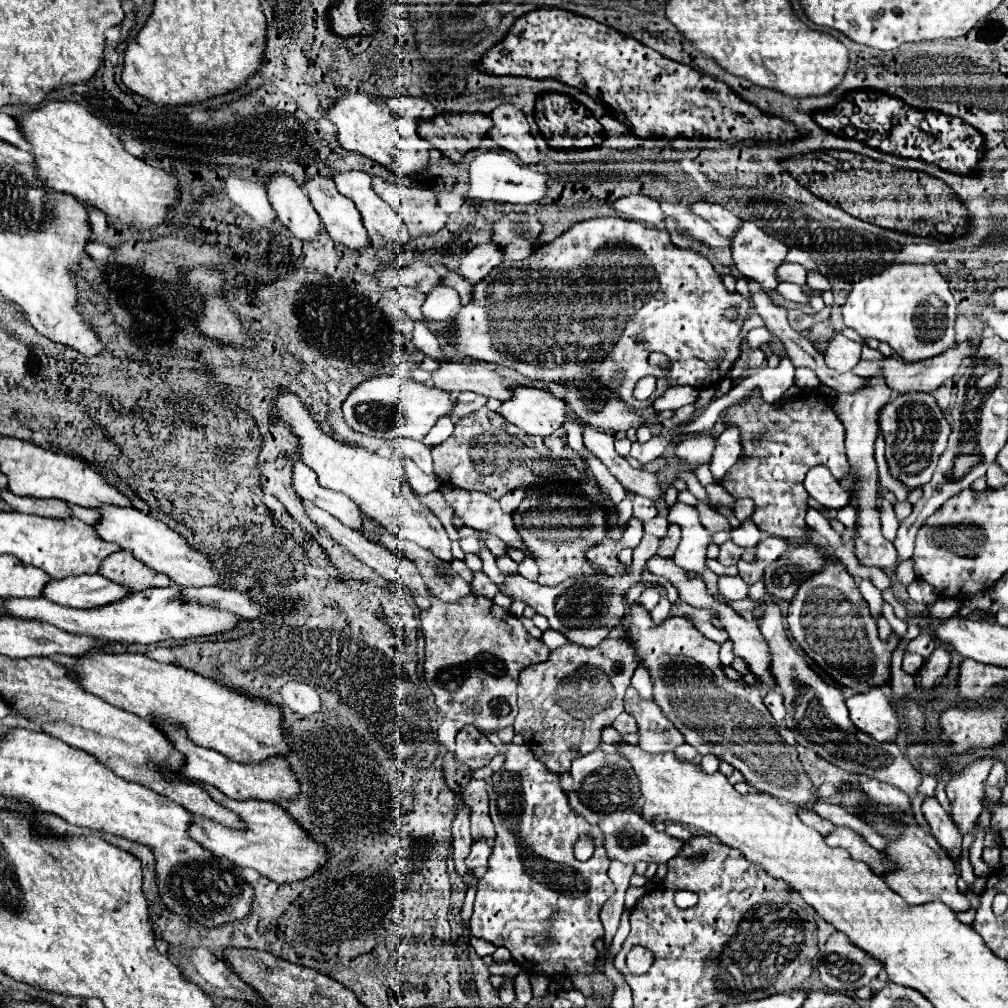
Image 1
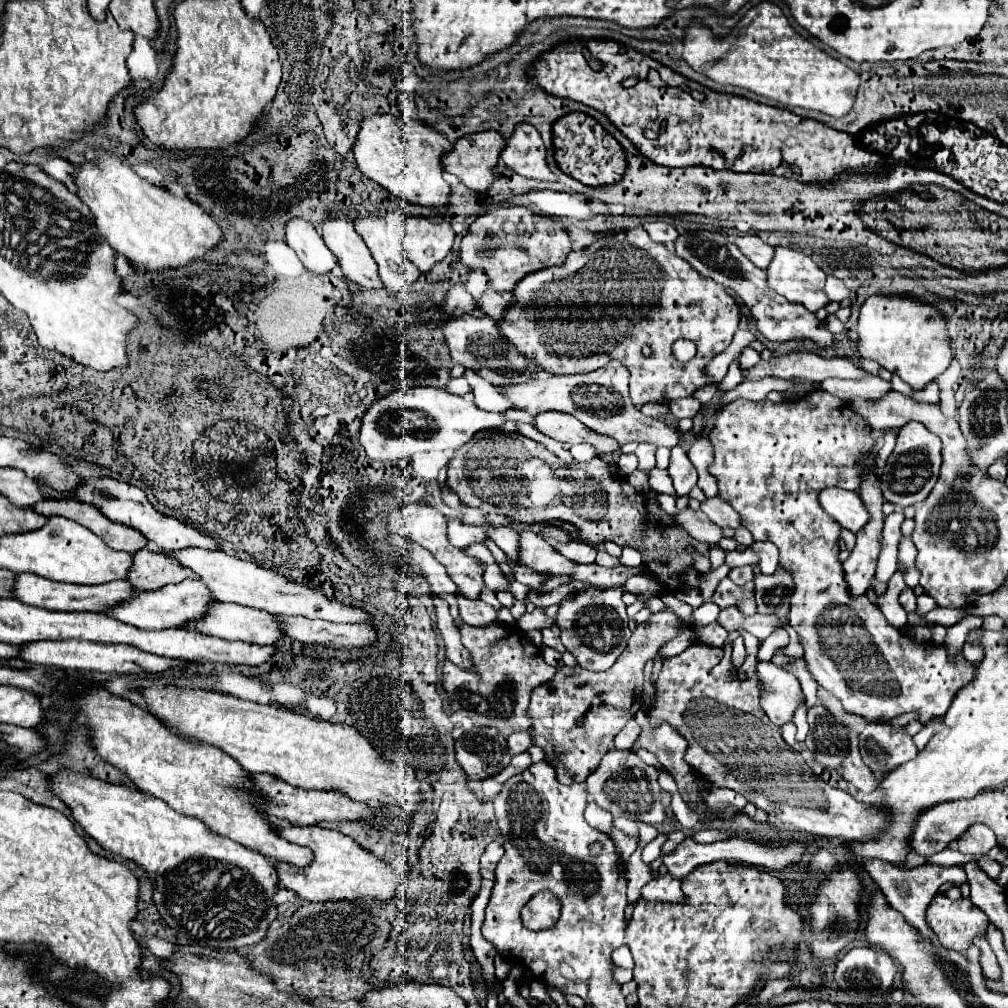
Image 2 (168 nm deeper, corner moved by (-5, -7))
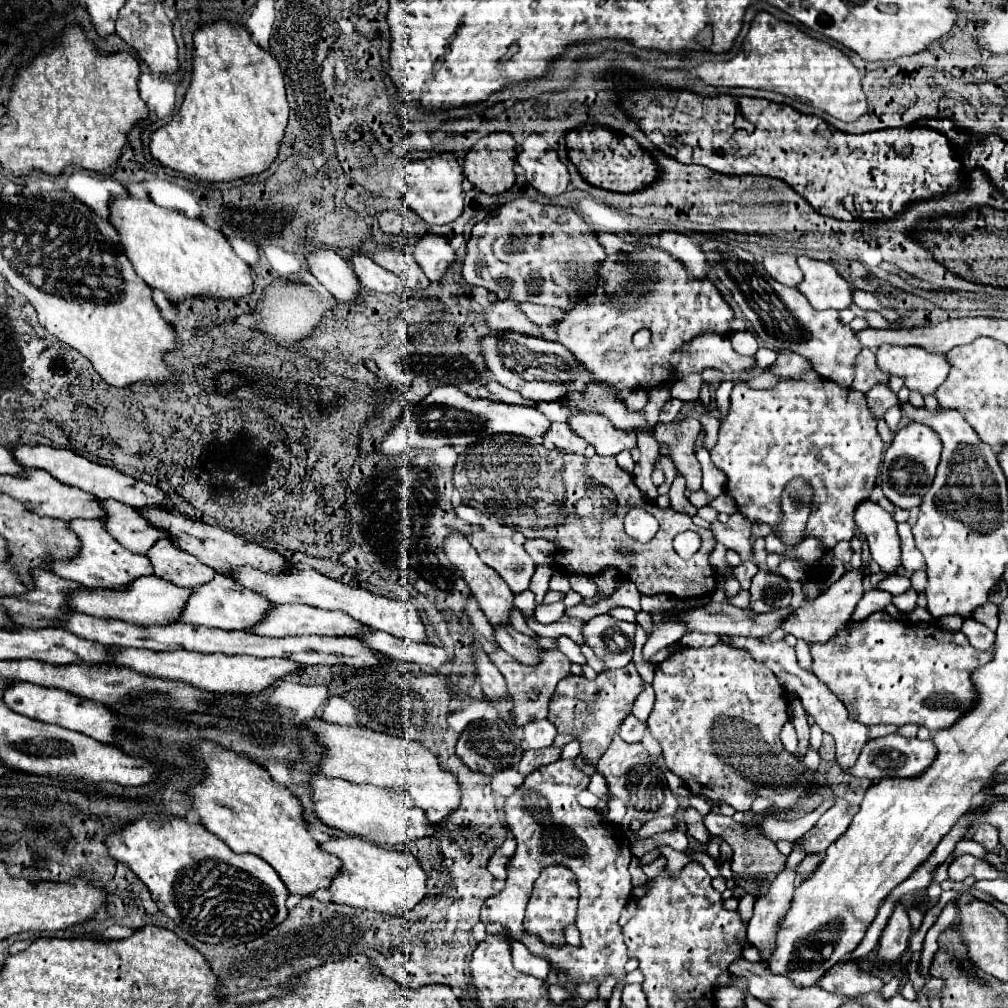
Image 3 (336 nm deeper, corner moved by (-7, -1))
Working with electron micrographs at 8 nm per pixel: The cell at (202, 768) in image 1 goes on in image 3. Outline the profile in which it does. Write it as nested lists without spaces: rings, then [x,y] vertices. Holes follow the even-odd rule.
[[[313,776],[313,804],[317,818],[349,836],[367,838],[377,846],[397,846],[411,840],[427,838],[435,834],[435,826],[427,820],[425,812],[415,804],[407,790],[385,790],[377,786],[355,786],[341,778]]]

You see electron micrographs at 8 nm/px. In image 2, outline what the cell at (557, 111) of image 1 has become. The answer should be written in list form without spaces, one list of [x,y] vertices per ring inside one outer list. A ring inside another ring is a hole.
[[[569,112],[557,118],[553,122],[553,146],[559,168],[583,184],[601,186],[621,180],[621,172],[625,170],[625,152],[621,144],[609,132],[605,132],[595,118],[583,112]]]

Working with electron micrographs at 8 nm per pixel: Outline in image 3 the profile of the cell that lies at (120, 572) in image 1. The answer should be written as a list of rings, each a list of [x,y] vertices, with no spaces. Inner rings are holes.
[[[163,538],[149,550],[149,560],[155,566],[155,576],[173,582],[175,586],[195,588],[213,580],[215,572],[203,566],[197,558],[177,548],[171,540]]]

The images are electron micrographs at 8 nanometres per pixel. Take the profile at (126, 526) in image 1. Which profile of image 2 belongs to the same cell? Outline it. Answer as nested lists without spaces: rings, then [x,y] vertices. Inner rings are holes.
[[[183,548],[183,550],[175,550],[175,552],[167,552],[167,556],[171,560],[175,560],[179,566],[191,568],[195,574],[199,574],[201,582],[209,588],[211,596],[219,602],[235,602],[241,606],[265,610],[269,614],[321,618],[327,622],[369,622],[369,614],[355,606],[345,606],[341,602],[327,600],[319,590],[309,588],[307,584],[289,582],[285,576],[275,574],[273,570],[265,570],[253,562],[245,562],[235,556],[227,556],[221,550]]]

